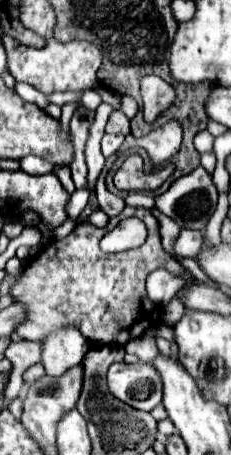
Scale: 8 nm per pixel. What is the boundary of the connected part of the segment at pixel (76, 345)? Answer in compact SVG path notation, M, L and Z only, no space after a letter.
M63 328L53 332L43 340L43 356L41 362L47 370L47 376L63 376L69 368L81 362L87 352L87 340L77 334L75 328Z

